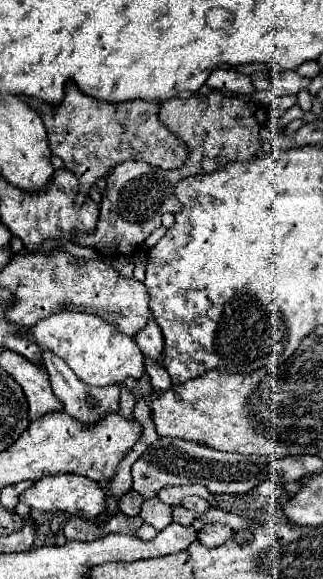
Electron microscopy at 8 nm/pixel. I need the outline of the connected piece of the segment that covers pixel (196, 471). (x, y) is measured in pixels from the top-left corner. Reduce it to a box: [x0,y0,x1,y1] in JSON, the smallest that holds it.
[131,437,271,499]

